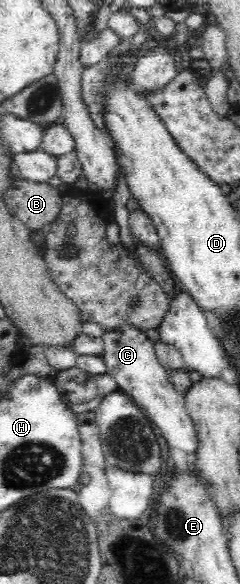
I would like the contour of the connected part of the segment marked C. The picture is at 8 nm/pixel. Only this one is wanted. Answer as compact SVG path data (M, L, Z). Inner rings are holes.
M122 325L117 329L107 330L102 336L102 342L101 356L106 363L109 375L116 381L119 391L143 412L147 412L147 417L160 429L166 443L178 457L196 453L199 441L192 417L185 407L184 395L178 393L169 381L168 369L159 363L153 349L153 341L135 326Z

